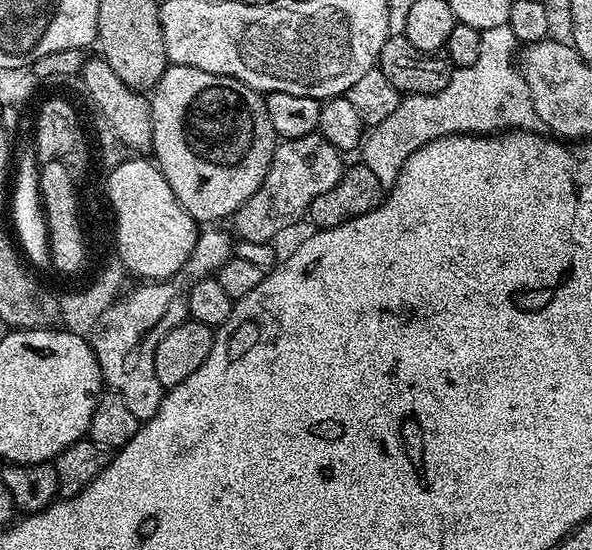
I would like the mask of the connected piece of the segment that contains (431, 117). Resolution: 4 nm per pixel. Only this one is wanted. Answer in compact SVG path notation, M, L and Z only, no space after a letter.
M510 25L481 30L480 57L476 64L457 67L440 92L403 96L386 119L369 127L360 147L360 155L364 165L372 168L376 180L380 180L384 188L394 186L404 160L412 156L412 152L449 134L493 134L509 129L539 131L542 125L532 104L528 84L521 69L512 64L511 59L513 56L515 59L517 48L518 43Z

